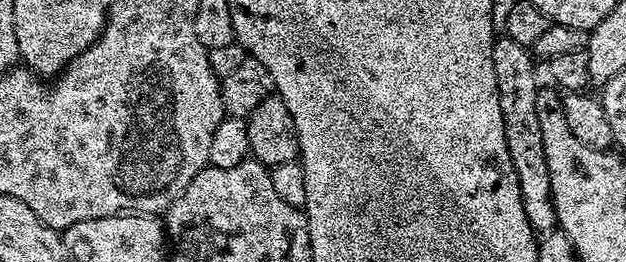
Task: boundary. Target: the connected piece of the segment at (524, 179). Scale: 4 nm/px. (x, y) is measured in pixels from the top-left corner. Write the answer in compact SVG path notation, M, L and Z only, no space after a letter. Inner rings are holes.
M502 34L494 38L491 49L491 61L495 61L495 85L499 85L499 109L503 112L503 137L507 137L507 153L511 153L511 165L515 165L515 173L519 177L519 189L523 209L529 218L534 232L544 233L554 230L557 215L553 212L553 199L550 198L551 187L549 170L543 153L543 131L539 129L539 113L537 112L537 71L533 68L534 56L530 48L519 45L519 41L511 41L511 37Z

